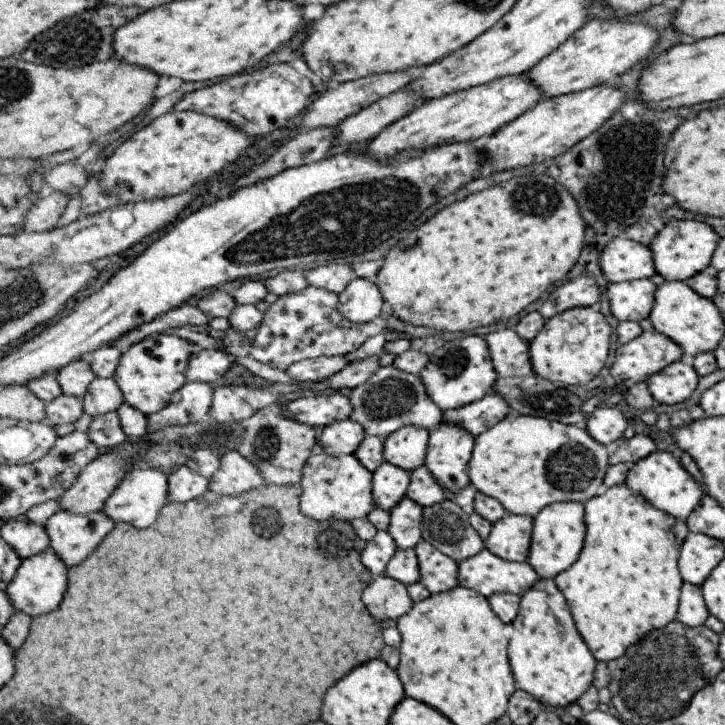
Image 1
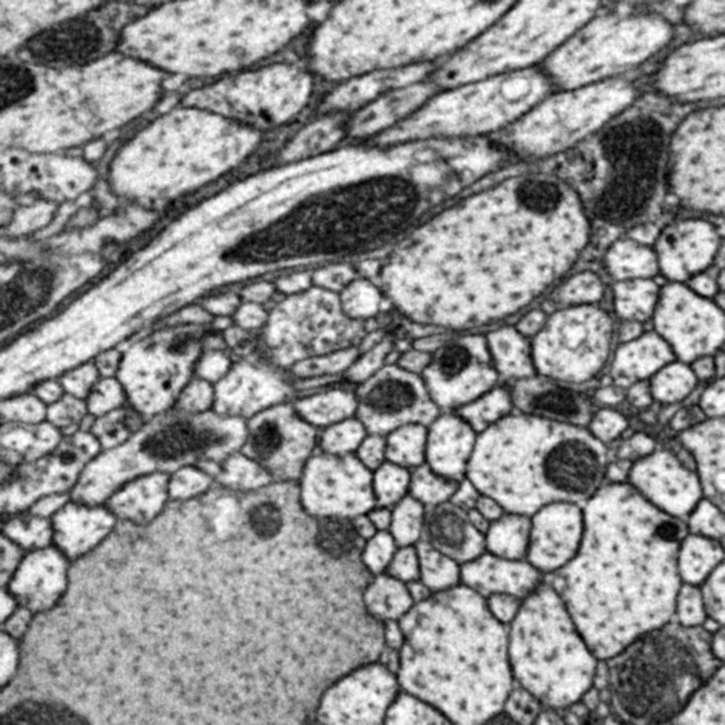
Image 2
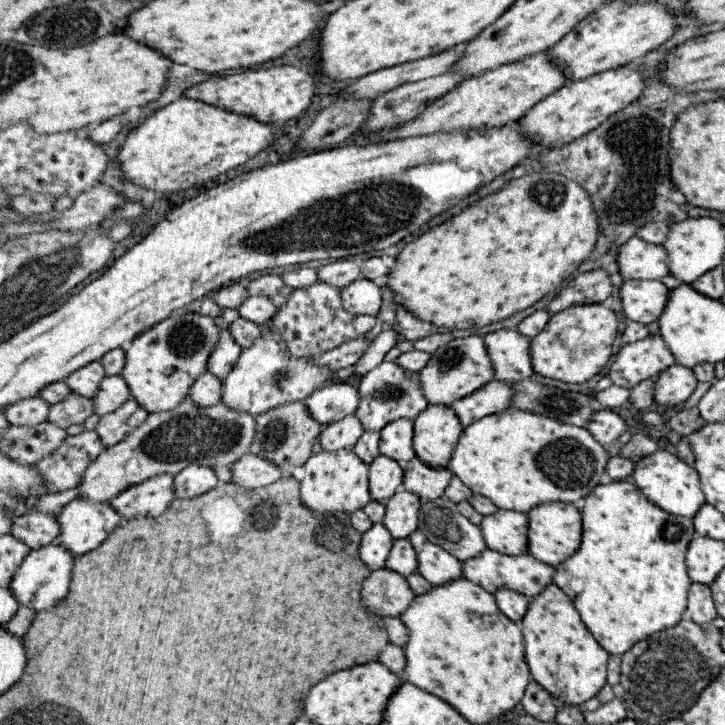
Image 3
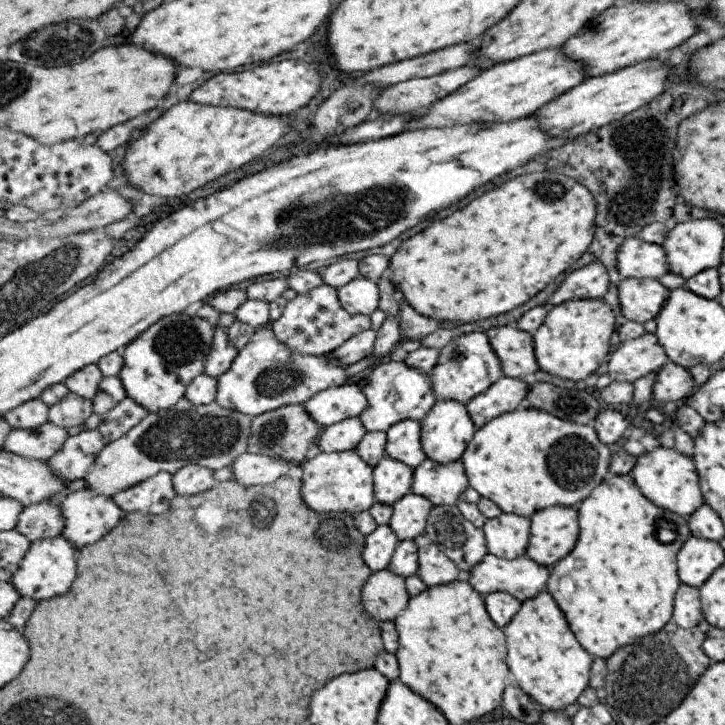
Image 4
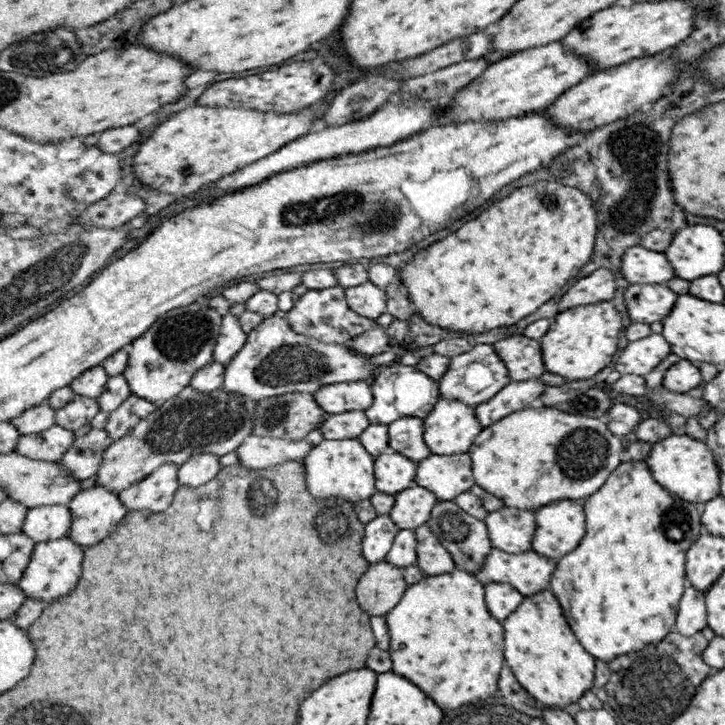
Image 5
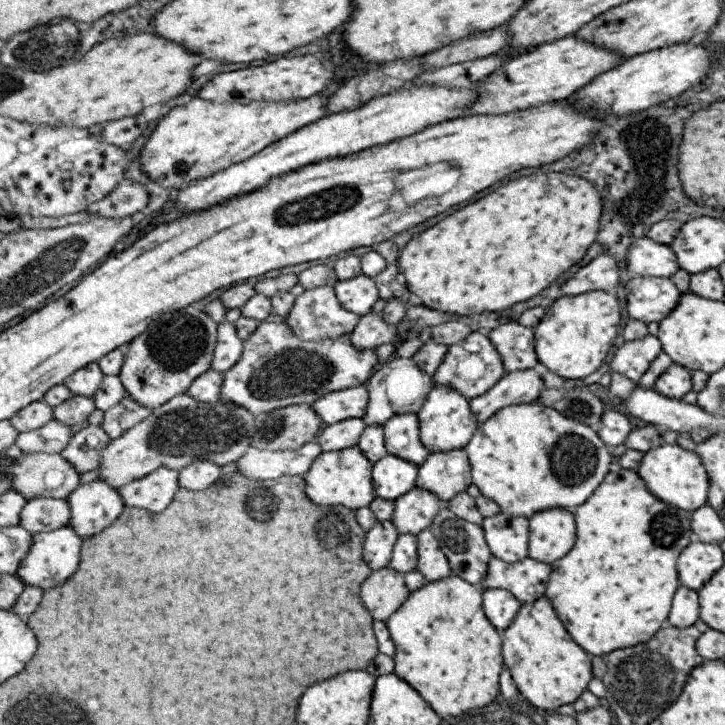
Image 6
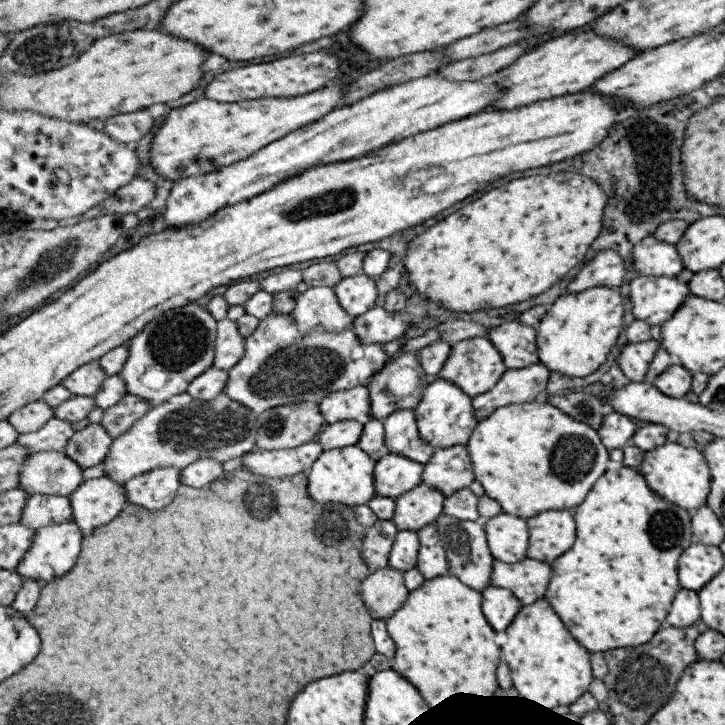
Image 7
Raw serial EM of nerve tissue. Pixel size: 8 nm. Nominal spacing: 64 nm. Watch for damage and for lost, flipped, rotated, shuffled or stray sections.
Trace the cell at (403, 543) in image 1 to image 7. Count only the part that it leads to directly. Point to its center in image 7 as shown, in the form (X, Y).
(415, 511)

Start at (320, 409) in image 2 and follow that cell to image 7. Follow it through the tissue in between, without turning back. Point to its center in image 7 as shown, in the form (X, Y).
(356, 404)

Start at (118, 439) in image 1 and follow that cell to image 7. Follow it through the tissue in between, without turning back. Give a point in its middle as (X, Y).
(124, 417)

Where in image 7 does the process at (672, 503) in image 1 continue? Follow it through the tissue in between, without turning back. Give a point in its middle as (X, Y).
(678, 474)

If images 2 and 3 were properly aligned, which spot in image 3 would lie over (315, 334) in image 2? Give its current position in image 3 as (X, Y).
(318, 331)

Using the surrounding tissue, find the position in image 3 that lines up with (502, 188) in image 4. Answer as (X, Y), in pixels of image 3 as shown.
(507, 190)

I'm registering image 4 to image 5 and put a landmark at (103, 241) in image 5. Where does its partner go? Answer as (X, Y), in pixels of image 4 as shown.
(100, 238)

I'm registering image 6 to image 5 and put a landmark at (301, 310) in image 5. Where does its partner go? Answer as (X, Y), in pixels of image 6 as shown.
(293, 315)

